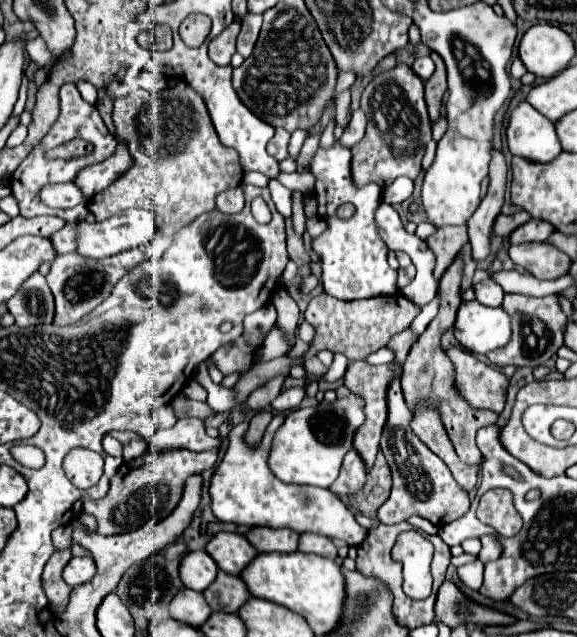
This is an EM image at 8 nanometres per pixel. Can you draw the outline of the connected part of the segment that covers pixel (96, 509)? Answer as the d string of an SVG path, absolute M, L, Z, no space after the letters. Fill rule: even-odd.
M176 449L168 453L154 453L148 451L144 457L139 457L123 463L118 473L110 481L110 489L106 497L98 501L86 501L84 511L92 513L98 519L98 533L100 535L120 535L134 529L140 529L146 521L162 521L166 519L180 503L184 493L184 483L190 475L202 473L204 469L214 467L218 459L218 449L206 449L206 451L188 451L188 449Z

